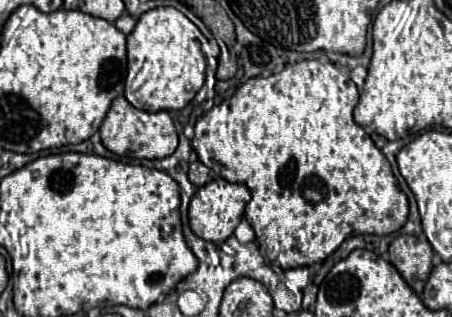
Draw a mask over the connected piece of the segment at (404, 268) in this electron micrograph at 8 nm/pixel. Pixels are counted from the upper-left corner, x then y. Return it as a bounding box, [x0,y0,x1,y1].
[388,234,434,296]

